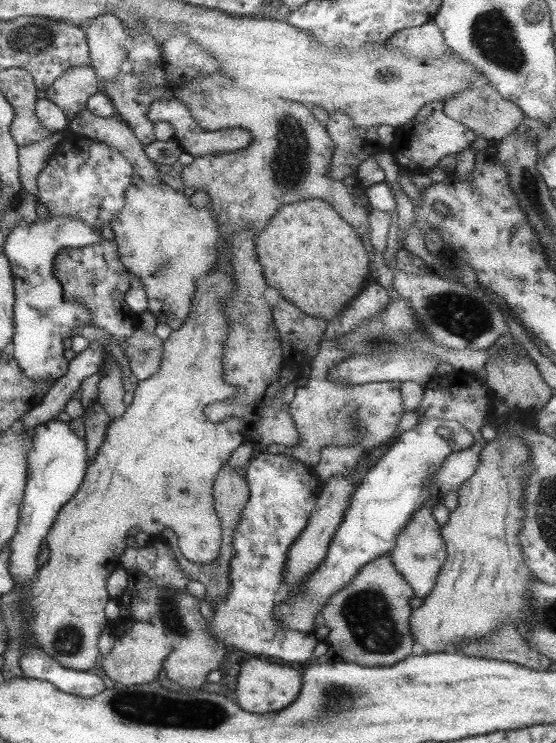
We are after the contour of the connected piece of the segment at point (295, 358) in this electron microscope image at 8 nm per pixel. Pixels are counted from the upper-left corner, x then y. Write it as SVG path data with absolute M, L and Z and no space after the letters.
M279 298L279 304L273 306L270 311L272 312L272 323L279 335L282 357L285 360L291 360L291 362L307 362L309 358L313 358L318 353L320 339L326 329L326 321L305 316L293 304L285 302L283 298Z

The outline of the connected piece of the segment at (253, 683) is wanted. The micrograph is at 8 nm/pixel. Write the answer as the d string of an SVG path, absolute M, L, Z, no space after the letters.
M249 656L247 662L243 662L241 670L238 672L236 680L235 704L240 710L246 711L249 714L264 714L270 711L279 711L291 705L295 701L297 693L300 691L301 675L293 668L288 666L279 666L271 663L269 659L260 656Z

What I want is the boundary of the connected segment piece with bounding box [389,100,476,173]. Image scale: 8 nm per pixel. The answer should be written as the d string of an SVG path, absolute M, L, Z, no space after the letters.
M441 100L427 102L410 121L395 128L397 139L396 143L390 144L389 152L400 169L409 173L421 172L436 166L443 156L458 153L461 149L471 146L476 137L474 132L445 116L442 111L443 103Z

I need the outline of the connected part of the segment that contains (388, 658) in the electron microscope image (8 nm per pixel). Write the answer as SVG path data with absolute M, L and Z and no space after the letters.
M387 553L379 557L376 557L375 560L367 562L363 565L358 573L347 583L347 586L341 588L341 590L336 590L328 599L327 602L321 608L318 619L321 623L329 629L327 636L324 638L323 642L326 644L326 656L329 658L329 661L339 661L339 662L348 662L355 663L359 666L366 667L379 667L382 665L392 665L400 660L403 660L407 655L411 654L411 646L414 642L412 641L412 636L410 635L409 625L408 625L408 616L411 614L411 609L409 607L409 600L414 598L413 591L411 587L401 578L401 575L397 570L394 569L394 566L390 562L390 558Z

